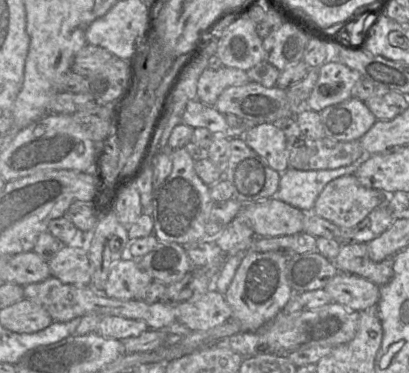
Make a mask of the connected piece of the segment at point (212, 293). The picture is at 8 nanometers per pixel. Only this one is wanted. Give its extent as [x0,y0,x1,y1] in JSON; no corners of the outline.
[176,287,233,331]

